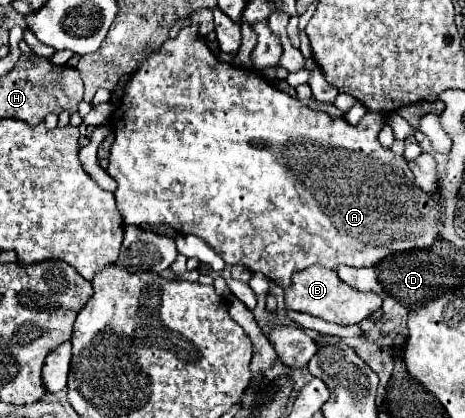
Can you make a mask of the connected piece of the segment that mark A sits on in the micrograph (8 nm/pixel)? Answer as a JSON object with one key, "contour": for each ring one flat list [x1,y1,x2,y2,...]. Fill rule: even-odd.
{"contour":[[182,27,180,29,180,33,178,33,178,37,176,39,168,39,154,55,150,55,150,59,146,61,146,63,142,63,138,69,136,69,136,73,132,75,132,79,128,81,128,85,126,85,126,91,124,91,126,95,124,95,124,101,122,101,122,105,116,109,116,113,110,117,110,125,112,125,112,129,114,129,114,135,116,135,116,141,114,141,114,145,112,145,112,151,110,151,110,165,108,165,108,173,116,179,116,183,118,183,118,189,116,189,116,193,114,193,114,197,116,197,116,207,118,207,118,211,120,211,120,215,122,215,122,219,124,219,124,225,142,225,142,223,168,223,168,225,172,225,176,231,180,231,180,233,184,233,184,235,196,235,196,237,200,237,200,239,204,239,228,265,244,265,244,267,248,267,252,273,262,273,264,277,268,277,270,281,274,281,276,285,280,285,282,289,286,289,286,287,290,287,292,285,292,275,296,273,296,271,302,271,302,269,306,269,306,267,310,267,310,265,314,265,314,263,320,263,320,265,324,265,324,267,328,267,328,269,334,269,336,271,336,267,338,265,350,265,350,267,376,267,382,259,386,259,388,255,394,255,394,253,404,253,404,251,410,251,410,249,428,249,432,243,436,243,438,241,438,235,440,235,440,229,442,229,442,223,444,223,444,213,442,213,442,207,440,207,440,203,436,203,428,193,424,193,420,187,416,187,416,183,414,183,414,175,412,175,412,171,408,169,408,161,404,159,404,157,400,157,400,155,396,155,396,159,394,159,394,151,390,151,390,149,386,149,386,147,382,147,380,145,380,141,378,141,378,133,380,133,380,129,384,127,384,123,386,123,386,115,366,115,358,125,348,125,344,119,330,119,326,113,322,113,322,111,312,111,312,109,308,109,308,107,304,107,298,99,294,99,294,97,290,97,288,93,282,93,282,91,278,91,278,89,274,89,272,85,268,85,266,81,264,81,264,77,262,75,258,75,258,73,254,73,254,71,244,71,244,69,238,69,238,67,232,67,230,63,220,63,216,57,214,57,214,53,208,49,208,45,196,35,196,27]]}

